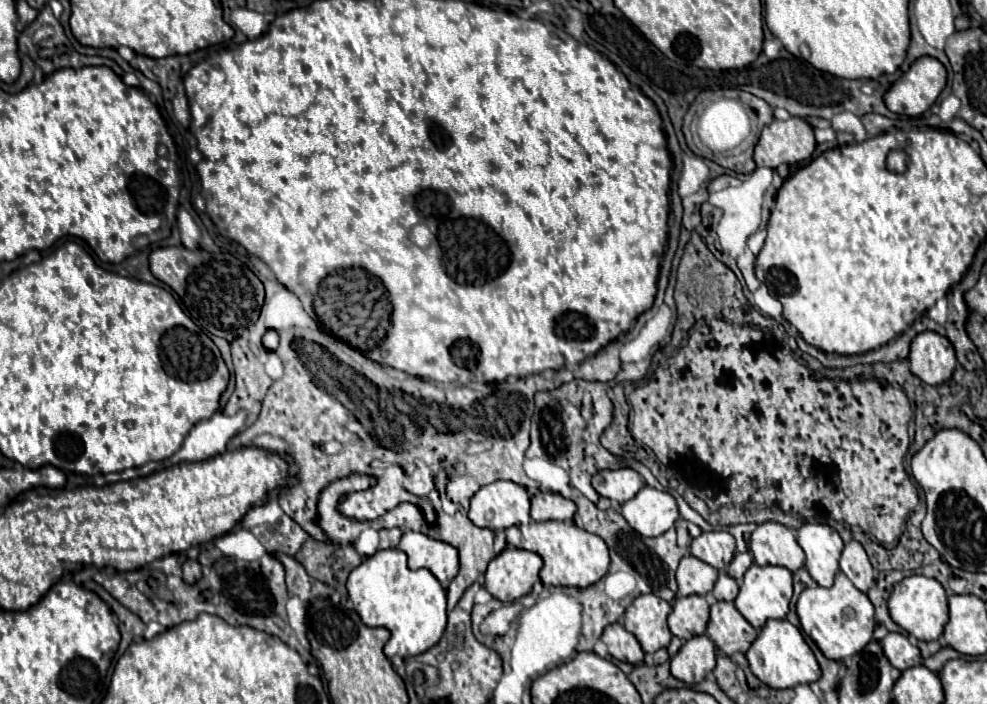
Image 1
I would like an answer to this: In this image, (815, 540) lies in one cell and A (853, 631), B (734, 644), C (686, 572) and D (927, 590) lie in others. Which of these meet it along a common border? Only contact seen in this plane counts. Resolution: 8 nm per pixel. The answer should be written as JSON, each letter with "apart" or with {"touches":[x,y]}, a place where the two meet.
{"A":{"touches":[831,585]},"B":"apart","C":"apart","D":"apart"}

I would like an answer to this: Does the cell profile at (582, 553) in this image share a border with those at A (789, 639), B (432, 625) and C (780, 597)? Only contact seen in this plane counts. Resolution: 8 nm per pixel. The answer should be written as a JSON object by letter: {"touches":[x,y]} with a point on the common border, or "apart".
{"A":"apart","B":"apart","C":"apart"}

